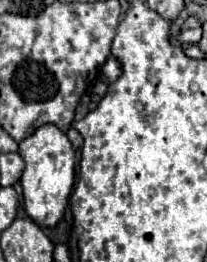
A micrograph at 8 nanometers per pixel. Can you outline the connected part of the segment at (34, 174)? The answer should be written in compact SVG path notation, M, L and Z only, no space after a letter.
M44 124L20 142L20 156L26 162L22 174L22 190L24 190L24 208L26 214L38 226L54 226L68 204L72 184L74 184L74 150L72 144L56 124Z

